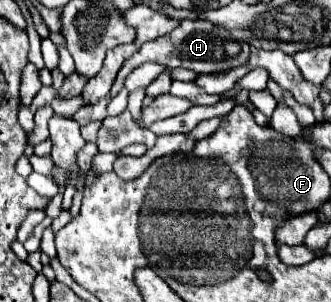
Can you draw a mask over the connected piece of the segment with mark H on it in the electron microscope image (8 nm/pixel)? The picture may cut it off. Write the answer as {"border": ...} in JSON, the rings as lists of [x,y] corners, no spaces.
{"border":[[[183,20],[181,26],[177,26],[165,38],[145,42],[139,48],[139,52],[135,52],[125,62],[125,66],[121,68],[121,72],[117,74],[117,78],[113,82],[111,96],[117,96],[117,92],[123,88],[123,80],[127,78],[127,74],[145,62],[157,62],[167,68],[189,68],[189,70],[195,70],[197,74],[221,74],[221,72],[229,72],[233,68],[239,68],[241,64],[245,64],[245,60],[249,60],[249,52],[251,52],[251,46],[247,42],[225,40],[225,28],[221,28],[217,24],[211,24],[207,20]]]}

